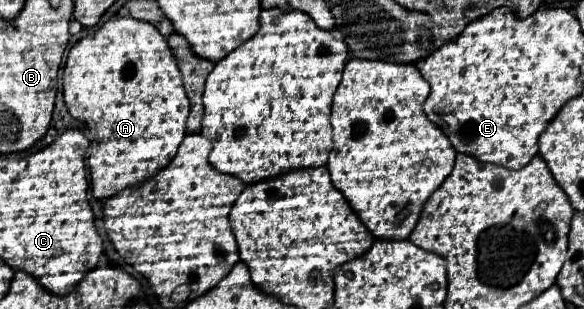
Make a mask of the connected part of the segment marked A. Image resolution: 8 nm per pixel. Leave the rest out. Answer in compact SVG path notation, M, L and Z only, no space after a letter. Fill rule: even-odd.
M113 16L93 36L77 42L63 70L63 98L69 114L89 128L89 170L93 198L107 200L125 188L141 186L149 176L163 170L183 142L189 116L189 98L185 94L177 60L159 34L159 30L135 18Z

